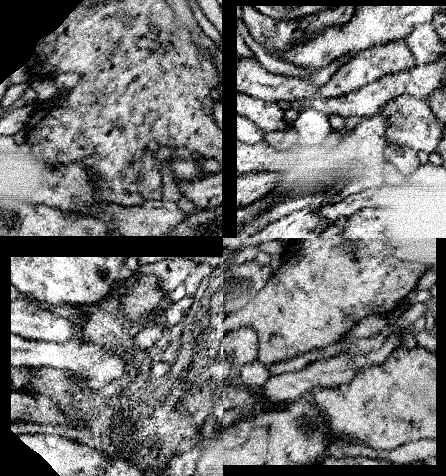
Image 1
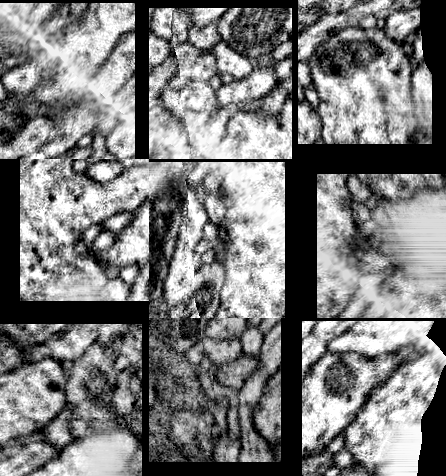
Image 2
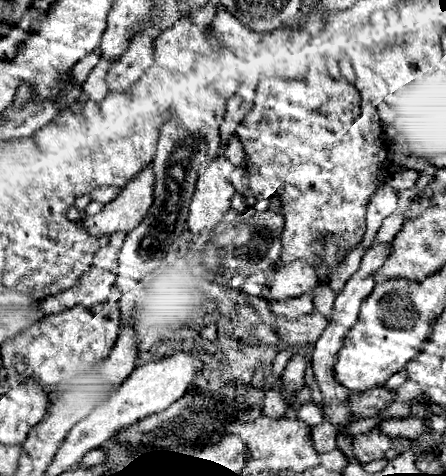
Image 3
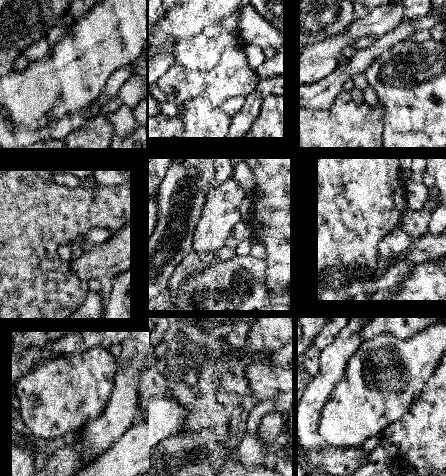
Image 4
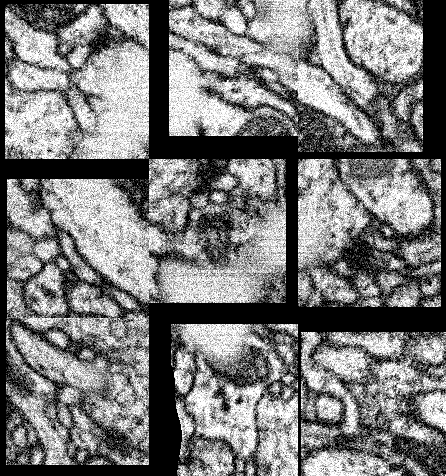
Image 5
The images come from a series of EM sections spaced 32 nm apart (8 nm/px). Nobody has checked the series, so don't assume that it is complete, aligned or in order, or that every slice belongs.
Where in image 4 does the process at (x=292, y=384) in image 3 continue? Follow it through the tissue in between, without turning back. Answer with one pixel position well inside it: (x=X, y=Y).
(x=271, y=425)

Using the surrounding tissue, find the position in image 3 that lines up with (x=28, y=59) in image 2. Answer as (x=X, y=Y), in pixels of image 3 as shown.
(x=4, y=38)

